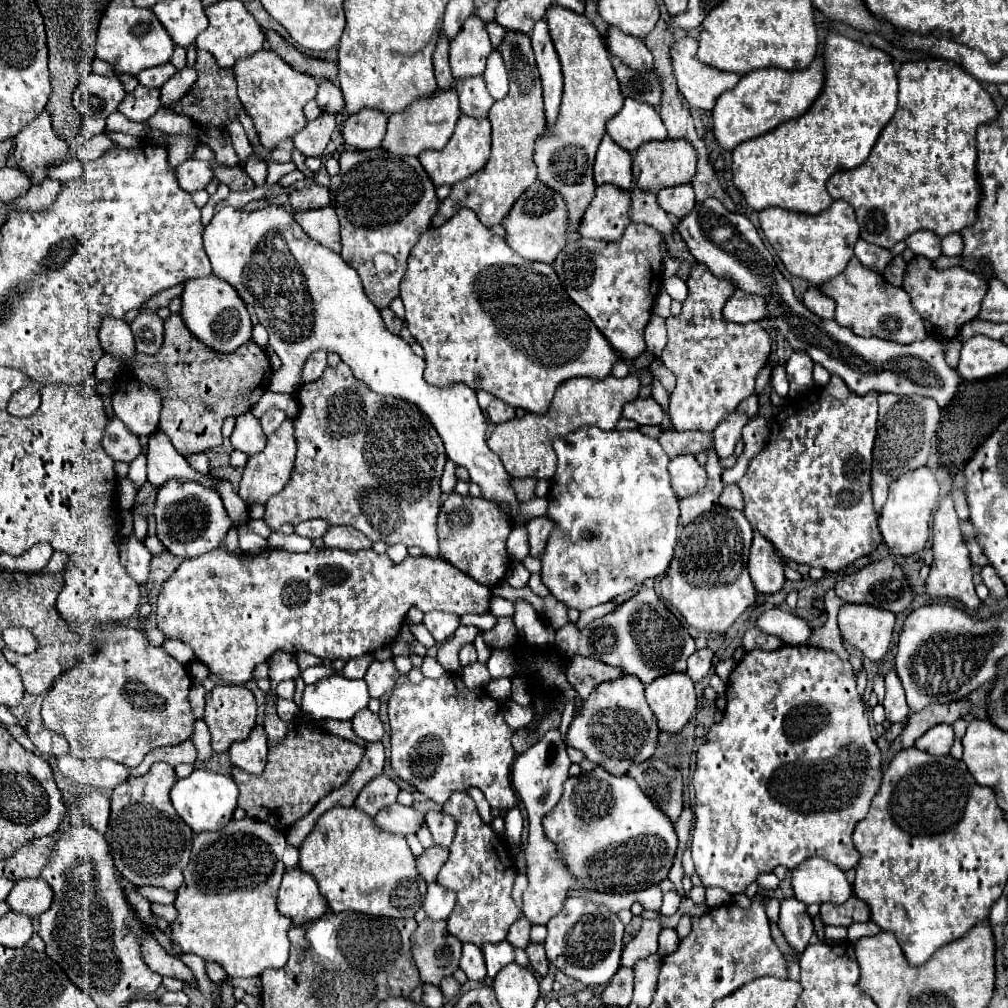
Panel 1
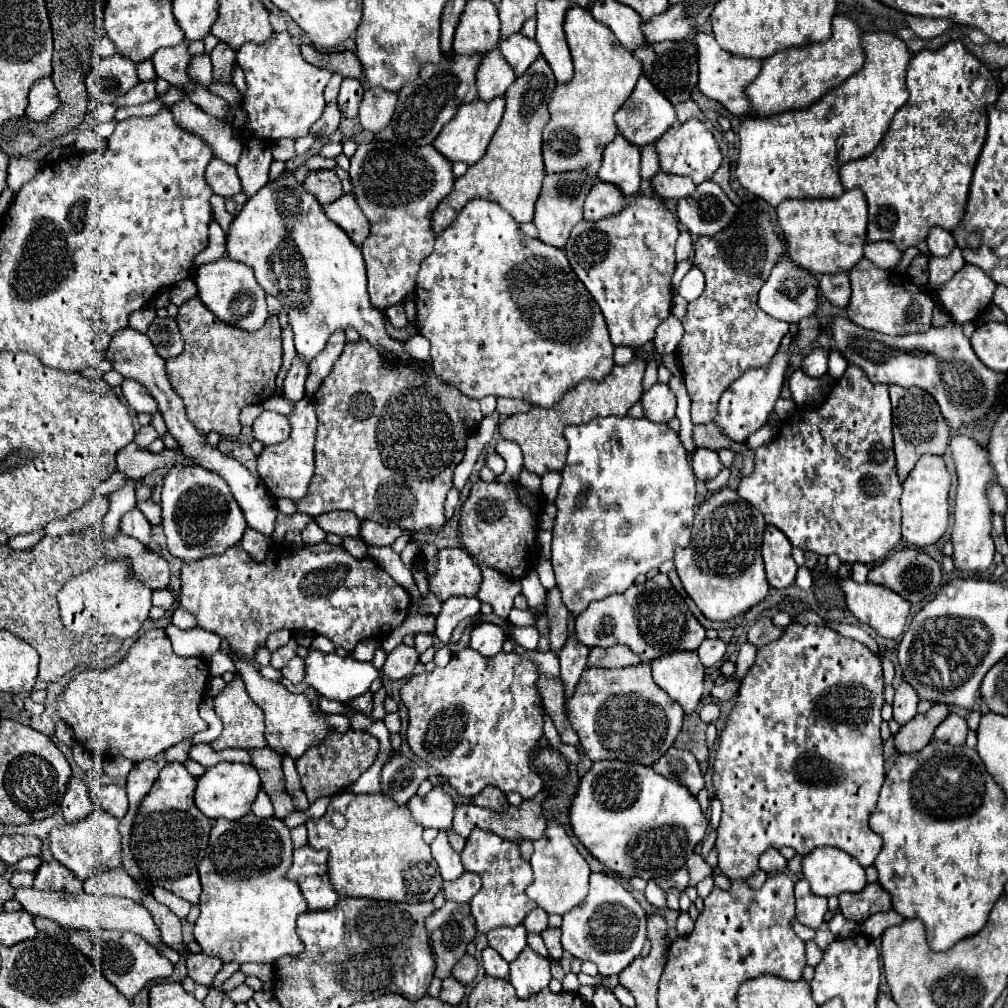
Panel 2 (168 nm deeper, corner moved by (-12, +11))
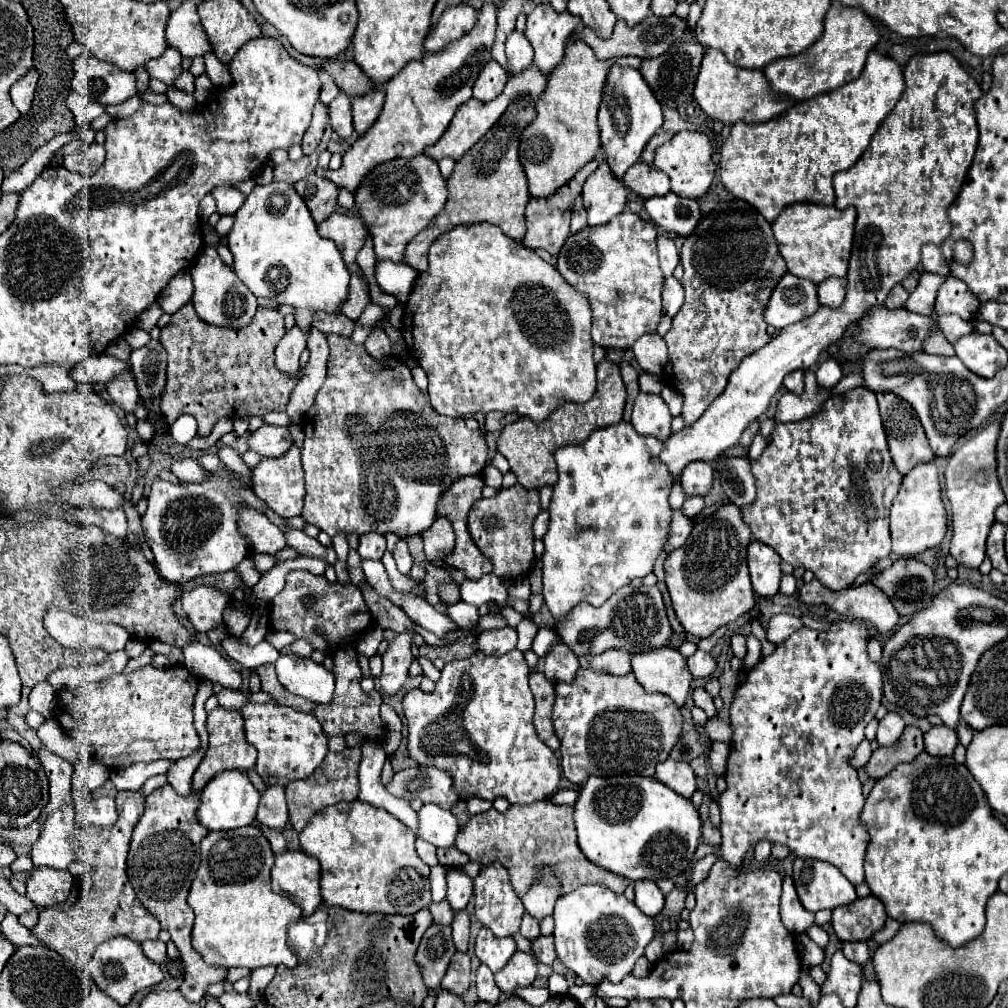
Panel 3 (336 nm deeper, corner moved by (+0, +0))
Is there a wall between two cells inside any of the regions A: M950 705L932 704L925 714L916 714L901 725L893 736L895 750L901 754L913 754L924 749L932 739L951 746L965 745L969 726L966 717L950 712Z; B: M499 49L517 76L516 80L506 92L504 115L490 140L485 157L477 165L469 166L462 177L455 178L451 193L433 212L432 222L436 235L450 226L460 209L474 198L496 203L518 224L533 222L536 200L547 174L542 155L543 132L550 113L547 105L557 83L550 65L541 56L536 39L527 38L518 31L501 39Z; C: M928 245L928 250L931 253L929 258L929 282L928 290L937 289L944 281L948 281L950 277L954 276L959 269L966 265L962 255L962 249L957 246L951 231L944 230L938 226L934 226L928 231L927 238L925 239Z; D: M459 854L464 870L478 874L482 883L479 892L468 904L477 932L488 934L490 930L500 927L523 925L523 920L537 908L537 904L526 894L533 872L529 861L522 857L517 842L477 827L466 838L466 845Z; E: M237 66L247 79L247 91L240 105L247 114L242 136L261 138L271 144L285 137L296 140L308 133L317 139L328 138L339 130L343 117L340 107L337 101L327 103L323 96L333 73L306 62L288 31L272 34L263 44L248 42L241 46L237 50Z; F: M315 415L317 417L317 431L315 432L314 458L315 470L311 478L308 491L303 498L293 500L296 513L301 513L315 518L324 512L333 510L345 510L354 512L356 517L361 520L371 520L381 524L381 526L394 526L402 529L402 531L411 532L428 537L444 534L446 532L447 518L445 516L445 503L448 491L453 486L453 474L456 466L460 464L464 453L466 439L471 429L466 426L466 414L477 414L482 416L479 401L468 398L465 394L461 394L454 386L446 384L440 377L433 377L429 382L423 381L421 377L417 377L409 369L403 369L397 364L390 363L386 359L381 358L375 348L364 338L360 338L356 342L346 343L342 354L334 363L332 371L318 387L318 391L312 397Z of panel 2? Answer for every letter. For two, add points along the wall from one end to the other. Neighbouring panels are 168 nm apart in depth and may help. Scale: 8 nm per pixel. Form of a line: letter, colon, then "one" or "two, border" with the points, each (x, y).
A: two, border (950, 712), (935, 728), (932, 735), (933, 738)
B: two, border (540, 55), (529, 66), (517, 77)
C: two, border (956, 246), (944, 256), (931, 257)
D: one
E: two, border (327, 103), (321, 114), (311, 124), (309, 132)
F: one

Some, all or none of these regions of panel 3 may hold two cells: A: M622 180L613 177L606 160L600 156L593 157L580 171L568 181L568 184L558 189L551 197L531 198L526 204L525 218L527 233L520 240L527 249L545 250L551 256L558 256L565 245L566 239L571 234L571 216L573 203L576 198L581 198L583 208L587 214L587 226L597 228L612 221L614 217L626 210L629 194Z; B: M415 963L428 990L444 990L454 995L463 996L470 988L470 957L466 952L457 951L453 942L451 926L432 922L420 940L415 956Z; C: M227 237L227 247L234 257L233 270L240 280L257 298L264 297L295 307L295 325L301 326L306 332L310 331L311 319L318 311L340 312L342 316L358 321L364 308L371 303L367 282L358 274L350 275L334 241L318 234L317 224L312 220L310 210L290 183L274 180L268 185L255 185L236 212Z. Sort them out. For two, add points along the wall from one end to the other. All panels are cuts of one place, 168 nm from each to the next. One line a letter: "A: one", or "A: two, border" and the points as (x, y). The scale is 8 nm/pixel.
A: two, border (601, 159), (600, 164), (584, 181), (580, 193), (581, 197)
B: two, border (457, 951), (449, 960), (439, 989)
C: two, border (351, 275), (347, 293), (339, 307), (340, 311)

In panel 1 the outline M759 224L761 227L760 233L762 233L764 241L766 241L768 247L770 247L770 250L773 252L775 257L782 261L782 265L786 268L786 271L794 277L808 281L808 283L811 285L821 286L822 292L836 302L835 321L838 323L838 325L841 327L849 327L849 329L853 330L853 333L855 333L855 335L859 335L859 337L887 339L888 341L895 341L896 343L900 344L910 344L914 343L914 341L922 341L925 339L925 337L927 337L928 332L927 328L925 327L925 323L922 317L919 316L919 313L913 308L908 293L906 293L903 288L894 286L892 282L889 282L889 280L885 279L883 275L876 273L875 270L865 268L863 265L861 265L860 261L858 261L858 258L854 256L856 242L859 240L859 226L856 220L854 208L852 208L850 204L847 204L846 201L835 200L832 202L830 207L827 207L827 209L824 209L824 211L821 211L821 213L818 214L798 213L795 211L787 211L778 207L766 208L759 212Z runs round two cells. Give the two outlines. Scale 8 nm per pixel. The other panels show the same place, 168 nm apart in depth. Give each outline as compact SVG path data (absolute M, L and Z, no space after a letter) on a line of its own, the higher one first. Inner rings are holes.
M835 200L818 214L798 213L778 207L759 212L760 233L775 257L782 261L792 276L804 279L811 285L830 282L846 267L854 256L859 240L859 226L854 208L844 200Z
M852 257L842 273L821 285L821 290L836 302L835 321L841 327L849 327L859 337L887 339L900 344L922 341L928 332L919 313L913 308L908 293L903 288L865 268L858 258Z

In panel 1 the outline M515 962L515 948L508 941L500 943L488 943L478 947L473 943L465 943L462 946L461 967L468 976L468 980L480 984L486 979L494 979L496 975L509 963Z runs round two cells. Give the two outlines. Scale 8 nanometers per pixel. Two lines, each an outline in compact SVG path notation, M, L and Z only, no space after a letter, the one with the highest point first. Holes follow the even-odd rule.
M508 941L482 945L481 951L484 954L488 979L496 978L502 967L515 962L515 948Z
M473 943L463 944L459 967L466 973L468 980L476 984L480 984L481 981L484 981L487 976L487 968L481 947L473 945Z

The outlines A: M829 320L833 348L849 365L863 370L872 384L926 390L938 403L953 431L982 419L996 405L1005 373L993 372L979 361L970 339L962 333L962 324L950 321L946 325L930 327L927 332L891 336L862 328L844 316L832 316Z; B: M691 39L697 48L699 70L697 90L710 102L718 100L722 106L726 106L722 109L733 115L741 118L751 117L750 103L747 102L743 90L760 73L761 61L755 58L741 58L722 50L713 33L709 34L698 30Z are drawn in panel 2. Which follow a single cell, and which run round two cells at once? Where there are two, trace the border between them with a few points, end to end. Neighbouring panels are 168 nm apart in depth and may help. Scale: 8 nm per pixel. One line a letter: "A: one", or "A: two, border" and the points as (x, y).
A: one
B: one

